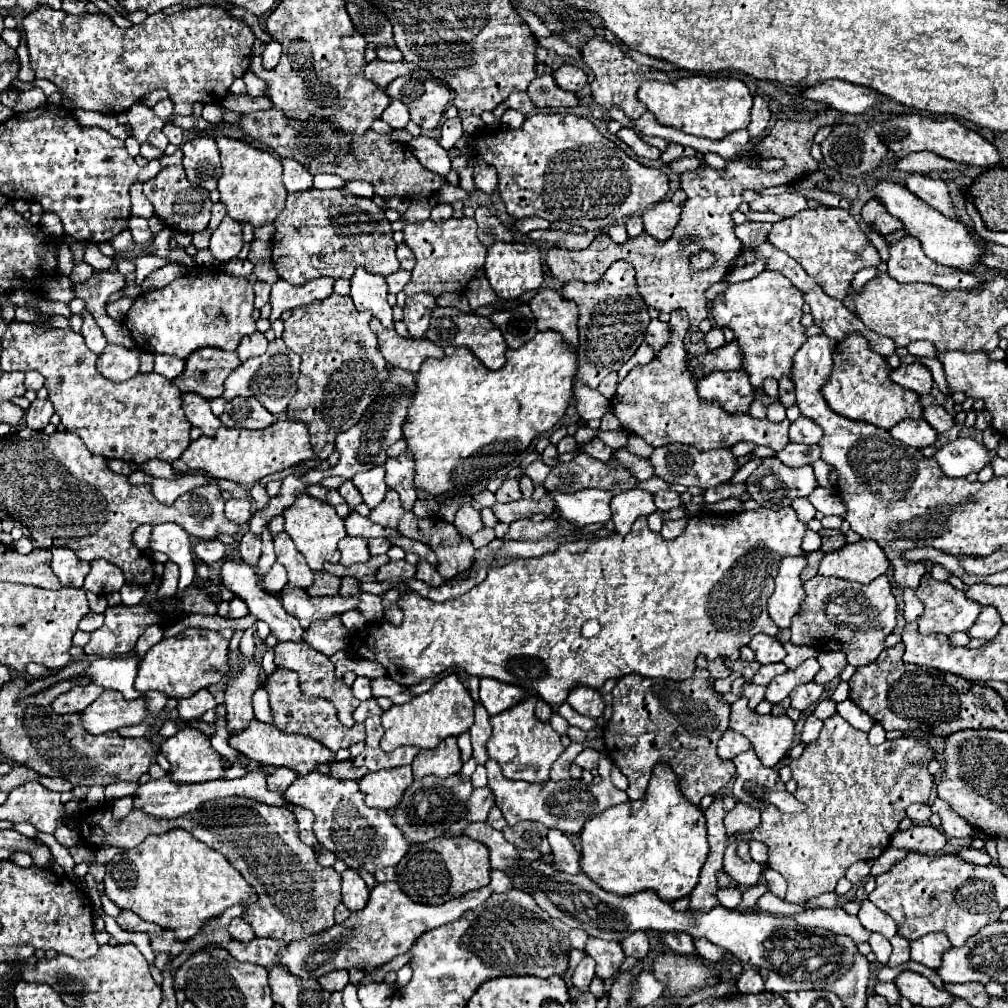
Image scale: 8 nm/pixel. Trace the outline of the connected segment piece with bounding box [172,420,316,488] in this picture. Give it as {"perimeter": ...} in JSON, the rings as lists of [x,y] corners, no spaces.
{"perimeter":[[[276,420],[262,430],[240,430],[240,428],[220,428],[216,436],[200,436],[190,442],[188,450],[172,464],[174,470],[202,470],[212,478],[232,480],[244,488],[252,488],[262,476],[280,472],[284,468],[296,466],[304,460],[314,460],[316,454],[310,444],[308,426],[300,420]]]}

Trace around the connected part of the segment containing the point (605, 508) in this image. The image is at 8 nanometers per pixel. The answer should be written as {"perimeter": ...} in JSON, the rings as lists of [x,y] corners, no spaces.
{"perimeter":[[[558,490],[546,492],[554,500],[554,512],[558,518],[566,518],[572,526],[588,526],[610,520],[612,494],[606,490],[580,490],[574,494],[562,494]]]}

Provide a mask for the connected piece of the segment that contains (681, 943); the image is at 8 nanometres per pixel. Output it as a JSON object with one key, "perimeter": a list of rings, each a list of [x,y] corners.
{"perimeter":[[[662,932],[660,938],[662,938],[664,946],[668,946],[670,950],[674,950],[678,954],[690,954],[690,952],[694,952],[694,946],[692,946],[694,940],[688,934],[668,934],[668,932]]]}

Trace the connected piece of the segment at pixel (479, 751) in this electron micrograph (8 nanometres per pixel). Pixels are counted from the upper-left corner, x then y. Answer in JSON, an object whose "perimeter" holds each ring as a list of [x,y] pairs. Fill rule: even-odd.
{"perimeter":[[[476,702],[474,706],[474,724],[470,728],[470,736],[472,736],[472,748],[474,748],[474,758],[478,764],[484,764],[488,760],[486,756],[486,740],[492,734],[490,722],[488,722],[488,712],[480,703]]]}

